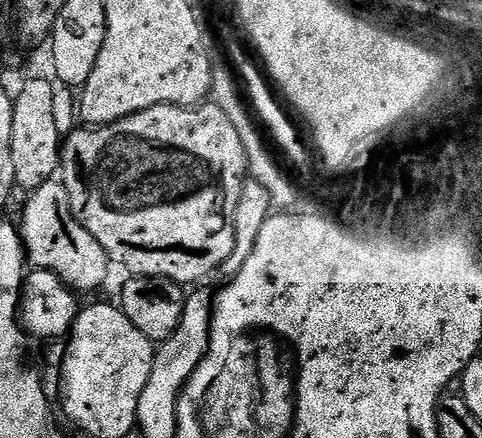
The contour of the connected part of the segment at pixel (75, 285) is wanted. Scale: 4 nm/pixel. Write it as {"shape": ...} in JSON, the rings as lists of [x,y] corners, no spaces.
{"shape":[[[53,179],[42,183],[28,201],[24,209],[24,225],[22,224],[22,236],[24,248],[29,262],[33,261],[36,269],[45,269],[51,273],[57,273],[64,284],[73,290],[100,289],[104,284],[110,268],[108,252],[102,248],[82,227],[80,220],[72,214],[70,195],[66,191],[63,180]]]}

